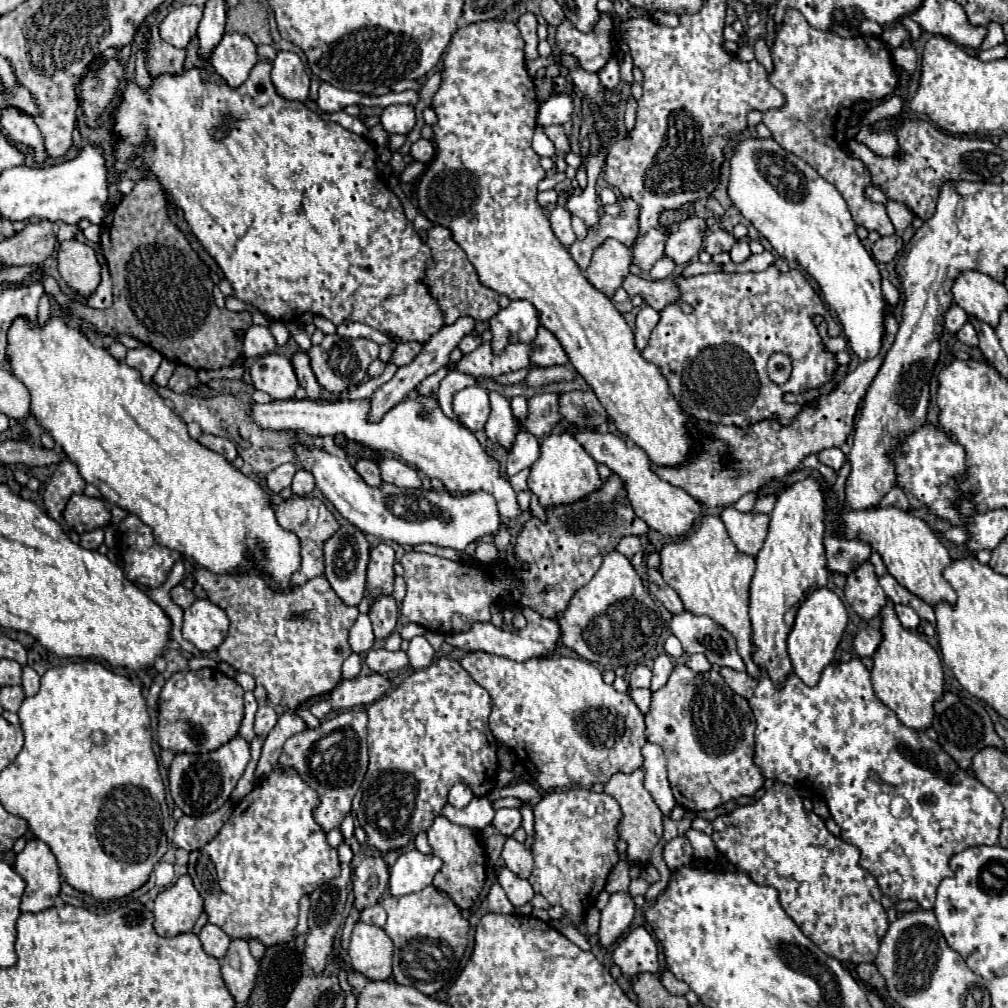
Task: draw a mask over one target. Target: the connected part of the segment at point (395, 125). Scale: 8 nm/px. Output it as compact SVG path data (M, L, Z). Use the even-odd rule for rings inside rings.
M392 104L388 108L384 108L382 112L382 126L386 132L390 134L408 134L414 124L416 124L416 116L414 116L414 108L406 106L406 104Z

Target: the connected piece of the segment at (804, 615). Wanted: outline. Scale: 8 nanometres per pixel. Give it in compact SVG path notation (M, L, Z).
M818 588L808 594L808 598L800 604L794 626L786 638L788 656L792 662L794 674L806 684L816 686L820 680L820 672L832 662L836 646L844 634L844 628L848 624L848 612L840 596L828 588Z

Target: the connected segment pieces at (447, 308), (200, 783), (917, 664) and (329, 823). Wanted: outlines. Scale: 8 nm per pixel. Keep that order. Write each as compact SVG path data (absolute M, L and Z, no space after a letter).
M432 226L428 230L426 242L434 254L434 266L426 272L426 284L430 286L430 292L438 298L440 308L446 316L446 324L454 324L460 316L472 316L476 322L490 320L500 310L500 295L492 288L480 284L474 266L470 266L464 250L454 242L450 230L444 226Z
M242 736L232 738L228 744L208 754L200 754L200 756L176 754L170 766L170 772L168 772L170 792L172 792L176 806L186 816L204 816L204 814L216 812L230 798L248 762L250 762L250 746Z
M886 604L880 610L880 616L882 642L872 656L874 666L870 670L874 692L882 704L896 712L902 724L906 724L908 728L926 730L928 726L932 726L932 704L940 700L940 696L944 694L942 660L926 640L922 640L920 636L916 636L900 624L892 604Z
M344 710L334 718L324 720L318 728L306 728L304 732L290 736L284 744L278 764L282 770L296 770L298 776L318 792L320 804L314 808L314 820L324 832L338 828L350 814L352 798L364 780L368 766L366 724L368 716L364 710Z

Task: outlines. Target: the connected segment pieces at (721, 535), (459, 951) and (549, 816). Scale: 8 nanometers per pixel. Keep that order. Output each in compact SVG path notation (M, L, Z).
M704 516L694 528L692 536L668 544L660 552L662 558L662 578L680 596L684 608L696 616L712 618L720 628L728 630L736 638L738 654L746 664L746 672L752 678L760 678L764 670L754 664L752 652L752 624L748 616L748 588L754 574L756 558L740 552L730 540L724 524L716 516Z
M432 884L420 892L406 894L406 896L388 894L382 900L382 906L388 912L388 922L384 926L384 932L394 942L394 978L396 978L396 982L404 984L404 986L414 986L416 990L420 990L422 994L428 994L428 996L436 994L446 984L450 984L460 974L460 966L462 966L460 962L466 952L468 932L470 932L470 922L468 922L468 918L462 916L460 908L444 892L436 890Z
M570 788L546 794L534 806L536 842L532 848L534 868L530 884L552 906L562 906L562 924L580 926L596 896L604 890L610 870L620 860L616 852L620 806L608 794L594 794L584 788Z

